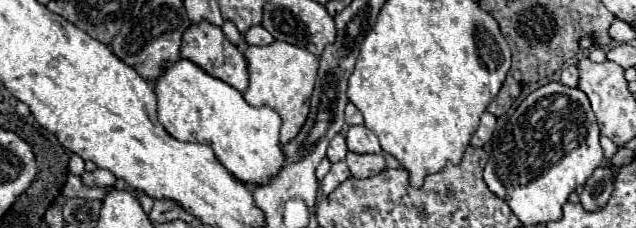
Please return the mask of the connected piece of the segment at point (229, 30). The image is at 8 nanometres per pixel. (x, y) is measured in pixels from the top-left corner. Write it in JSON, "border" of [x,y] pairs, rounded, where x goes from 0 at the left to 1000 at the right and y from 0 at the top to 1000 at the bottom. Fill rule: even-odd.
{"border":[[[354,92],[347,127],[351,127],[354,162],[357,162],[366,197],[373,197],[373,206],[379,206],[379,197],[382,197],[382,162],[379,162],[379,145],[373,136],[373,118],[369,118],[363,92]]]}

